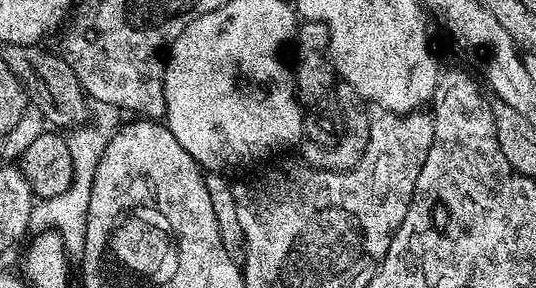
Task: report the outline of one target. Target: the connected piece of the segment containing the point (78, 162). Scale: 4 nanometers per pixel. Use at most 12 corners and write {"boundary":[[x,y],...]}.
{"boundary":[[90,124],[68,135],[73,183],[42,198],[34,231],[56,231],[65,249],[85,247],[87,206],[106,135]]}

